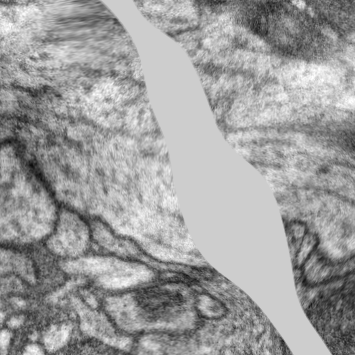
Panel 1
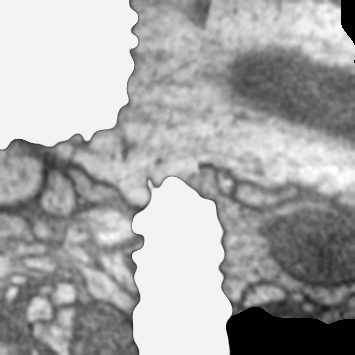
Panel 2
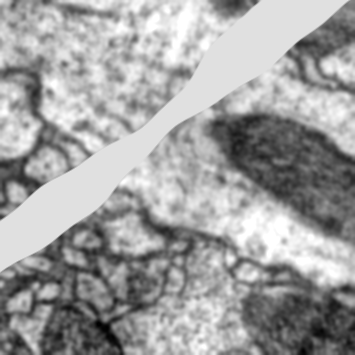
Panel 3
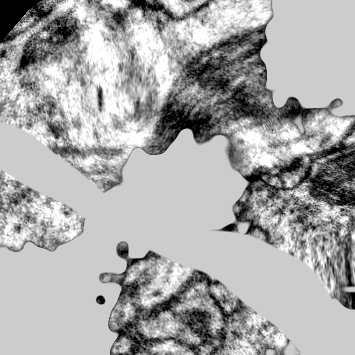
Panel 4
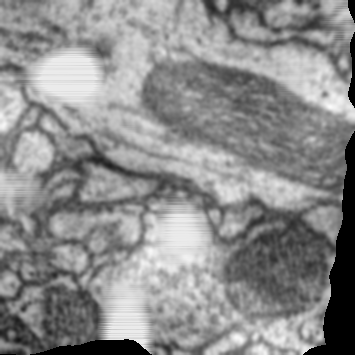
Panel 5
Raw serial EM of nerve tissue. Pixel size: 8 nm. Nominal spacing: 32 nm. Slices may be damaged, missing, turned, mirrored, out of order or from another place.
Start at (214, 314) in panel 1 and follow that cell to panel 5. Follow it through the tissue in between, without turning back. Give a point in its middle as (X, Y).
(156, 225)

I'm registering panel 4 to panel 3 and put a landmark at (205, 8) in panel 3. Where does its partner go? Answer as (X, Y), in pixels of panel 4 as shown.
(119, 38)

